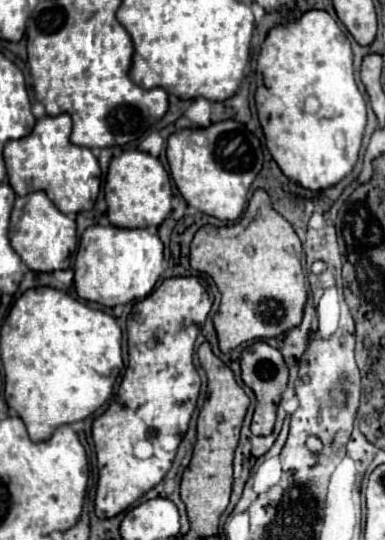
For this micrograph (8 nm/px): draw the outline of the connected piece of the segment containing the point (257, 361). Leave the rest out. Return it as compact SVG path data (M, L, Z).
M256 341L250 347L246 347L242 351L240 365L242 365L242 381L254 389L256 399L258 399L254 419L252 419L252 431L254 431L254 435L270 435L274 429L278 403L280 403L282 393L284 393L286 383L288 383L288 367L282 359L282 353L264 341Z

